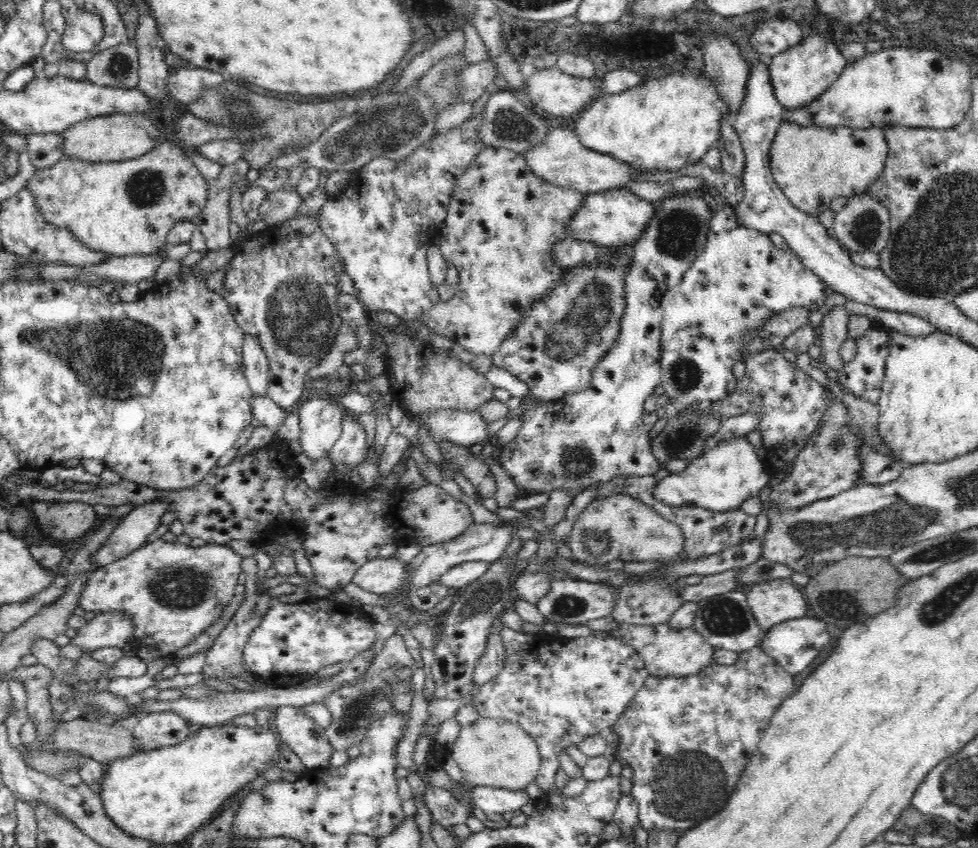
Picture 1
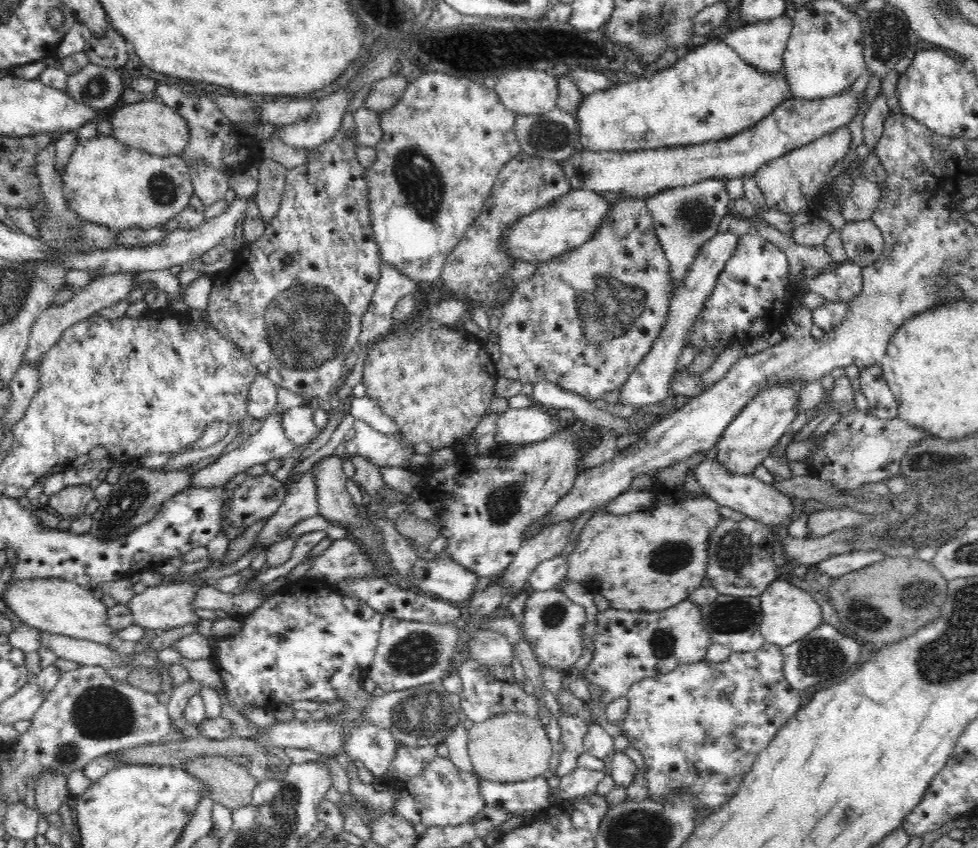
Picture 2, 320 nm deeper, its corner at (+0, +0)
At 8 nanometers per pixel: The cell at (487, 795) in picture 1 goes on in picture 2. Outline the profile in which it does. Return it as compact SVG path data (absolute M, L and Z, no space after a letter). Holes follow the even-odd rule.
M544 776L526 781L501 783L488 780L480 781L480 793L486 806L501 808L509 813L541 811L551 804L549 797L551 788Z

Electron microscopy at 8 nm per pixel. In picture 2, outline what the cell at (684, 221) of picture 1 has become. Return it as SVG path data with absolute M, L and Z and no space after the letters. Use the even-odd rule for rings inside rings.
M709 179L686 187L665 189L646 198L646 201L653 217L657 239L670 263L674 296L676 290L682 286L700 248L718 233L721 220L732 213L733 200L728 195L724 179Z

